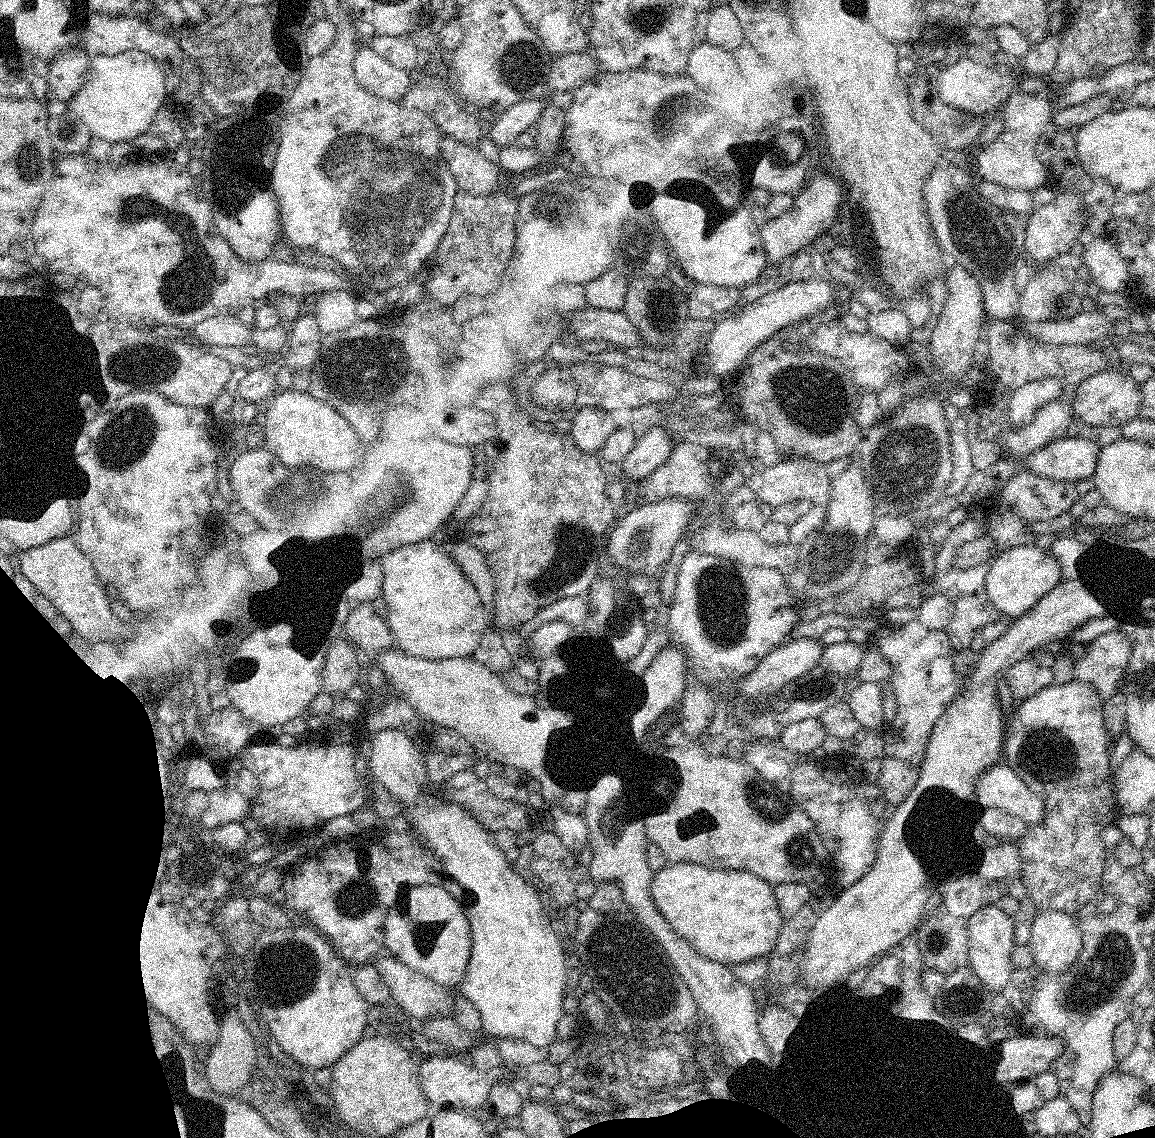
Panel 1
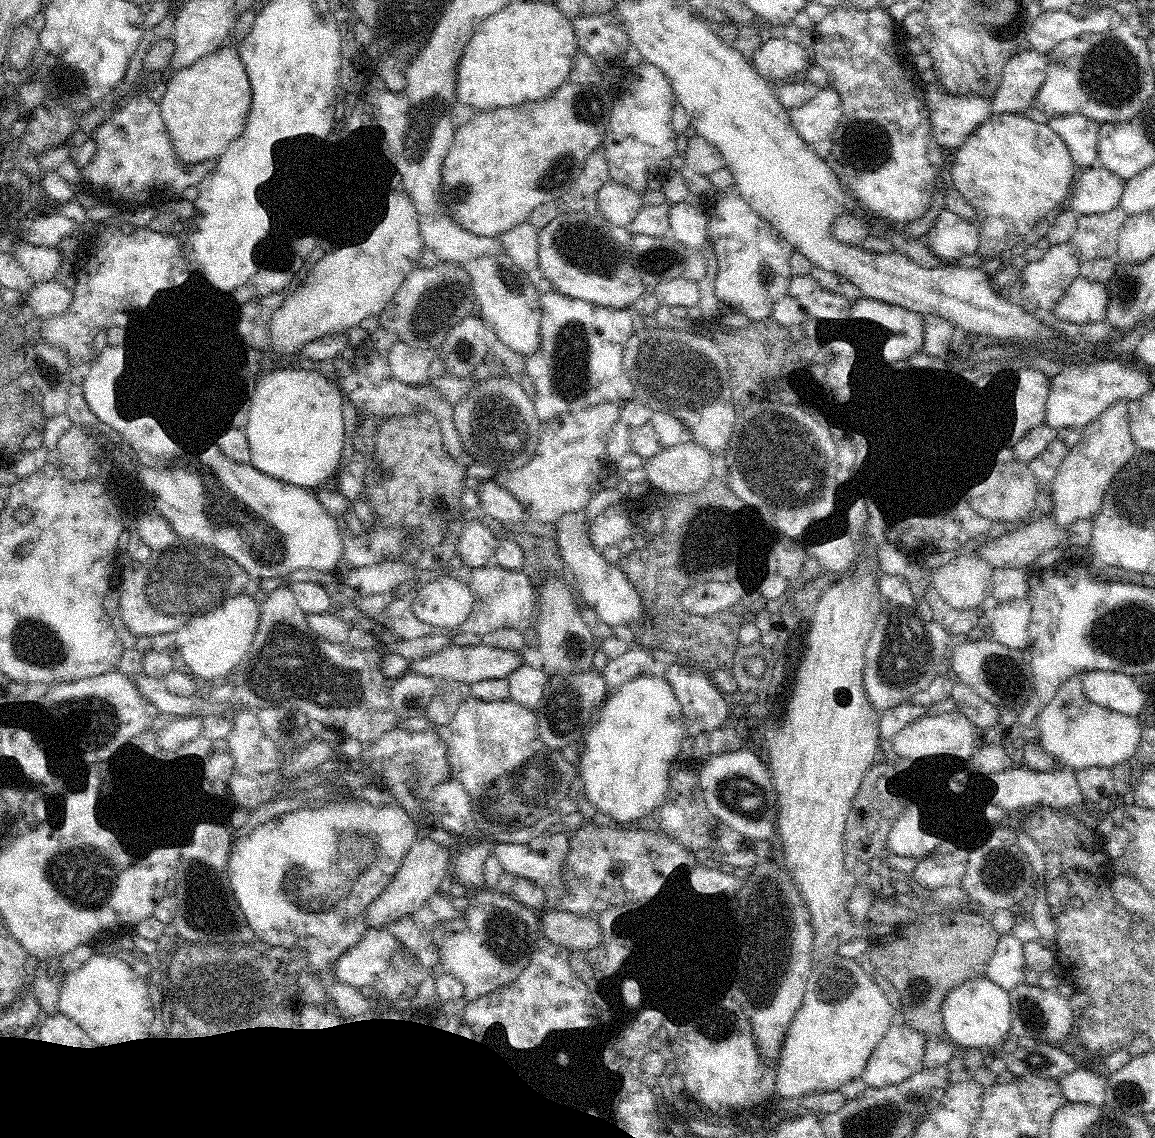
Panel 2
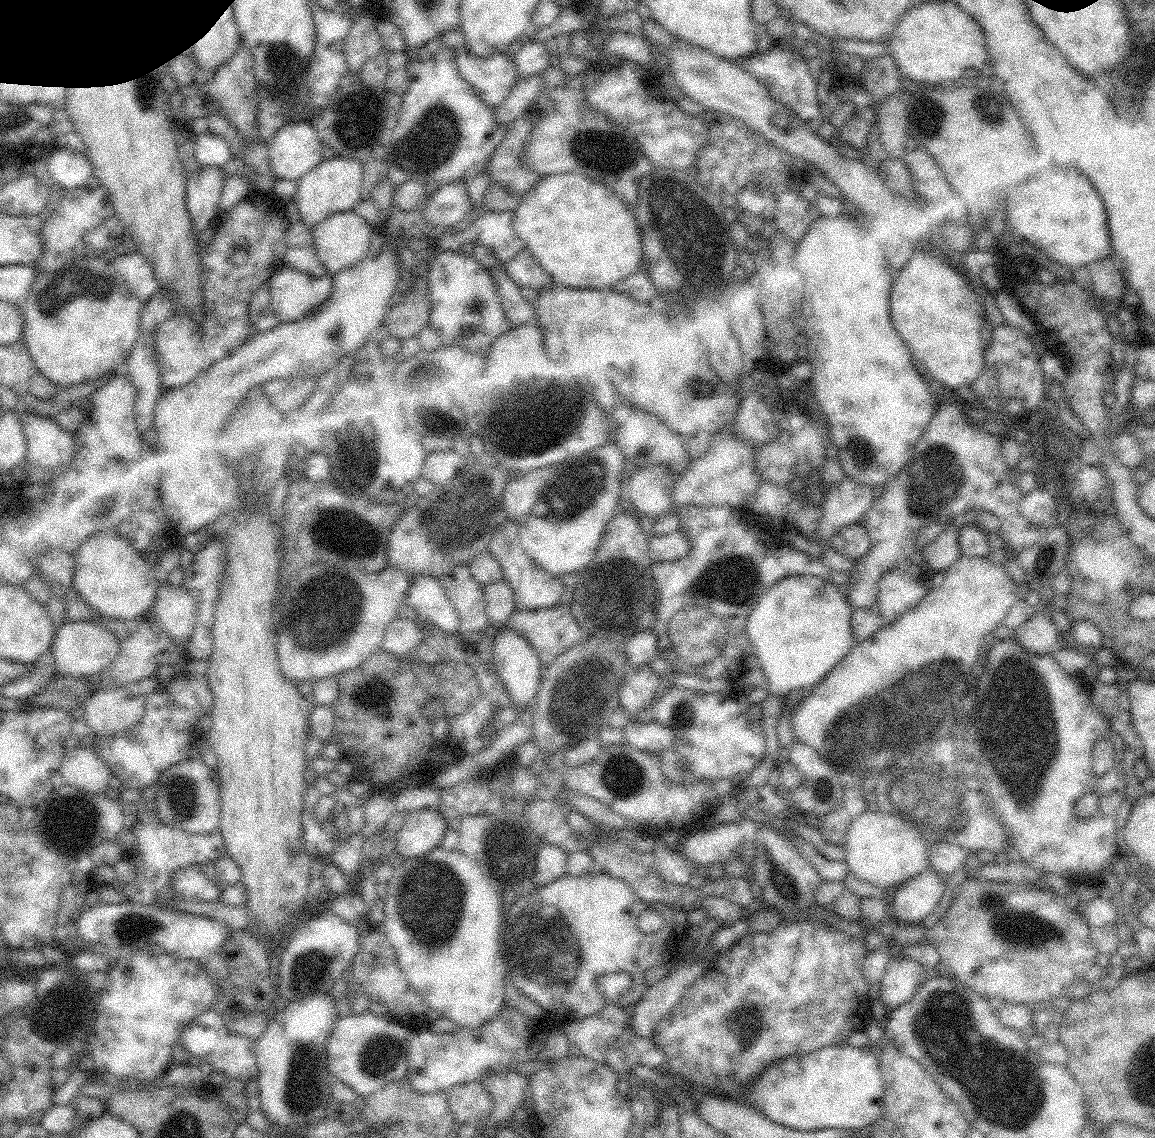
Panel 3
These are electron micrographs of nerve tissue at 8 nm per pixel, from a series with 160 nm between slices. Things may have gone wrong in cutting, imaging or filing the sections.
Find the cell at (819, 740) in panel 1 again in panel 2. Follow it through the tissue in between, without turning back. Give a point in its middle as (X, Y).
(616, 202)

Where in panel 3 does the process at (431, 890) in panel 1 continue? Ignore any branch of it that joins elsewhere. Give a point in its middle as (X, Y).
(939, 316)

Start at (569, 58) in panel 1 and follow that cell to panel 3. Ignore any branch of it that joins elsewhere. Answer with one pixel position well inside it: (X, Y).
(469, 1102)

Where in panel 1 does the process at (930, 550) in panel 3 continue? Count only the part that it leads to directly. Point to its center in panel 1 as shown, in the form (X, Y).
(340, 672)

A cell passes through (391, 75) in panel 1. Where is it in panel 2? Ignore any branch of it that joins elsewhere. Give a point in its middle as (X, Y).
(365, 964)

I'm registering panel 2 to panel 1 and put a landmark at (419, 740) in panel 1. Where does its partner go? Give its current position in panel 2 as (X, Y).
(249, 292)

